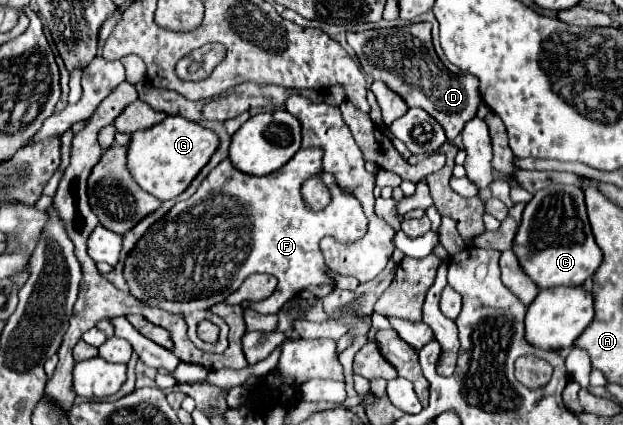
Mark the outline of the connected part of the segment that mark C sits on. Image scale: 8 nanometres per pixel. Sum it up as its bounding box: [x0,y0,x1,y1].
[513,185,603,289]

